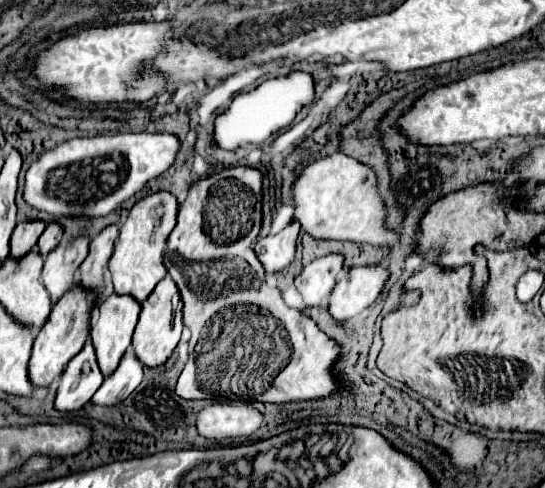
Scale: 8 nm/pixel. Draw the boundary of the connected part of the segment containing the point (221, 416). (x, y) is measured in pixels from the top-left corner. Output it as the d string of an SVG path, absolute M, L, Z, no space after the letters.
M212 403L198 413L196 427L202 437L226 439L254 433L262 419L262 413L248 403Z

